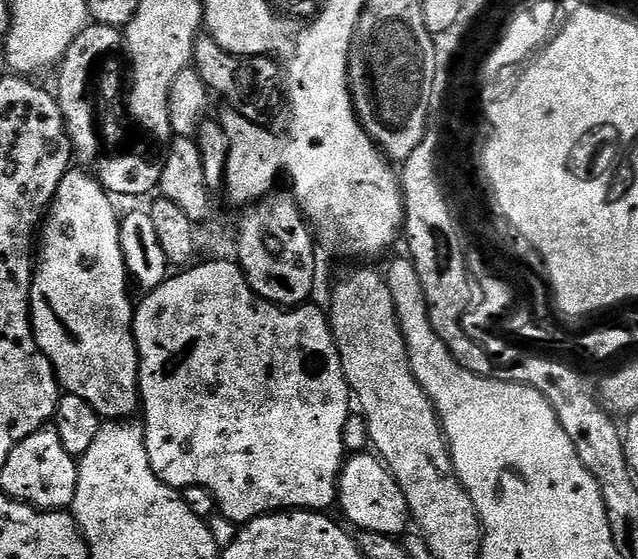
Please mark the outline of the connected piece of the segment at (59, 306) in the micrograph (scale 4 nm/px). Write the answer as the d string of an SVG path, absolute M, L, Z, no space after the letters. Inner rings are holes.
M69 169L62 177L62 181L52 198L52 203L48 206L42 220L42 230L38 235L38 262L32 272L32 301L30 304L32 334L36 336L36 343L40 347L40 352L52 362L52 367L56 370L56 378L67 394L82 397L82 401L86 401L86 405L90 405L99 413L101 420L127 419L135 416L135 411L137 414L142 400L140 397L140 354L136 352L136 340L134 338L134 303L128 300L130 280L122 257L122 245L120 244L121 216L117 214L114 205L111 203L111 197L105 191L99 178L93 172L92 175L88 172L91 170L80 170L84 171Z

